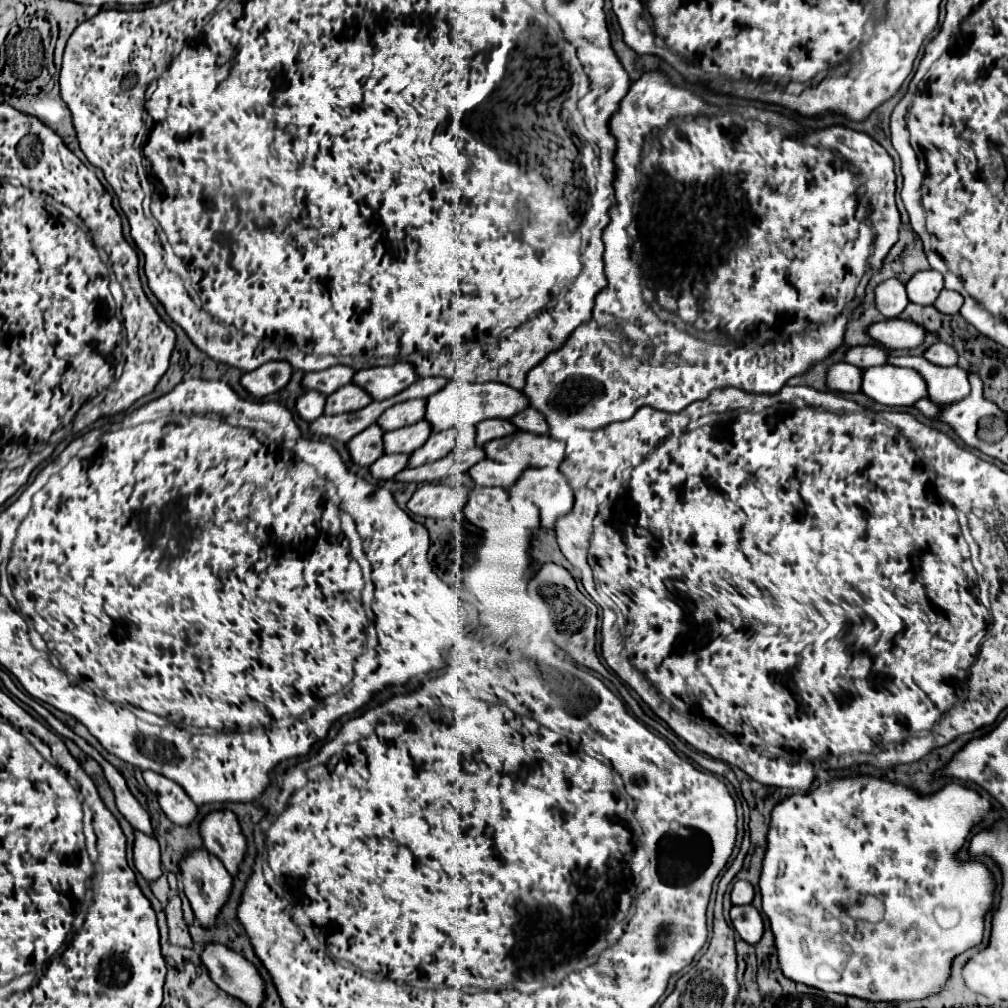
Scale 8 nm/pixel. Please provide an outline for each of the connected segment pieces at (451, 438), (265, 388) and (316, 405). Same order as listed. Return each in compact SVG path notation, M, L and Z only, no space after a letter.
M450 429L450 431L440 431L440 433L434 433L432 437L428 437L428 441L416 449L416 453L412 453L408 457L408 463L406 467L420 467L424 463L432 463L432 461L438 461L440 457L444 457L448 451L452 451L456 445L456 429Z
M272 361L264 363L258 369L244 373L240 385L256 399L272 395L288 385L292 375L292 367L286 361Z
M306 391L304 395L300 395L296 399L296 411L298 415L304 419L304 421L314 421L322 415L322 409L324 409L324 401L326 397L316 393L316 391Z

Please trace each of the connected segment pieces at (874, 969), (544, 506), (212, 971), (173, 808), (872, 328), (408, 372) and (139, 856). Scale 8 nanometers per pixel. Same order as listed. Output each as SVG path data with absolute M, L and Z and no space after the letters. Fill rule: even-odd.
M854 775L854 777L830 777L828 781L820 783L818 789L810 791L810 793L796 793L790 795L786 799L782 799L770 813L770 825L768 825L768 833L766 833L766 853L762 859L762 873L760 873L760 893L762 893L762 911L770 921L770 929L774 935L774 947L776 947L776 955L778 955L778 965L784 973L784 977L788 977L794 983L804 983L808 987L816 987L824 993L842 993L842 995L852 995L858 999L866 999L866 1001L884 1001L884 1003L900 1003L900 1001L916 1001L916 999L928 999L934 993L940 993L942 987L946 985L946 981L950 981L952 975L952 961L956 955L968 951L970 947L976 947L982 943L984 937L984 919L988 915L988 911L992 909L994 903L994 875L988 871L988 867L976 859L970 861L960 861L958 859L958 851L964 847L968 833L980 825L992 811L992 803L984 797L980 797L974 789L968 789L960 783L948 783L944 785L940 791L932 793L932 795L920 795L918 791L906 787L906 785L898 785L886 779L878 779L872 775ZM816 889L828 889L826 892L820 892L816 898ZM866 895L876 895L884 907L884 921L875 924L866 923L860 920L848 919L844 907L862 903ZM817 899L823 900L827 905L817 905ZM941 906L943 908L954 908L960 911L962 919L954 929L940 929L936 923L935 909Z
M554 467L528 469L528 471L524 471L524 477L526 475L528 475L528 485L532 487L532 503L540 509L540 525L546 529L552 529L558 517L572 511L572 489L568 489L564 475Z
M206 943L200 951L200 963L206 967L210 979L228 995L242 999L246 1005L260 1005L264 1001L264 981L260 973L254 969L252 963L248 963L240 953L220 945L220 943Z
M144 771L142 775L146 785L156 791L158 803L172 823L188 825L196 817L198 807L192 805L190 797L184 793L184 789L180 789L180 785L176 785L168 777L160 777L154 771Z
M886 319L882 323L872 323L866 327L866 333L886 349L914 349L924 341L926 331L902 319Z
M396 363L388 367L362 369L352 377L354 385L360 385L374 401L384 401L416 381L416 371L408 363Z
M134 831L134 867L146 881L154 881L162 875L158 841L142 831Z

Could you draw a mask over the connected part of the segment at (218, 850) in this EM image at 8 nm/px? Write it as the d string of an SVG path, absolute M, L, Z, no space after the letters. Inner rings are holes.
M228 809L212 811L200 821L198 831L204 847L224 863L230 875L236 875L246 851L246 839L240 831L236 815Z

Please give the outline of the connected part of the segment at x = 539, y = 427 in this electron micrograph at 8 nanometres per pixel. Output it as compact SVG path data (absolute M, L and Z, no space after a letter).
M526 407L522 413L514 415L510 419L512 425L518 427L518 431L528 431L528 433L536 433L536 435L544 435L548 431L548 423L544 421L544 417L536 411Z

